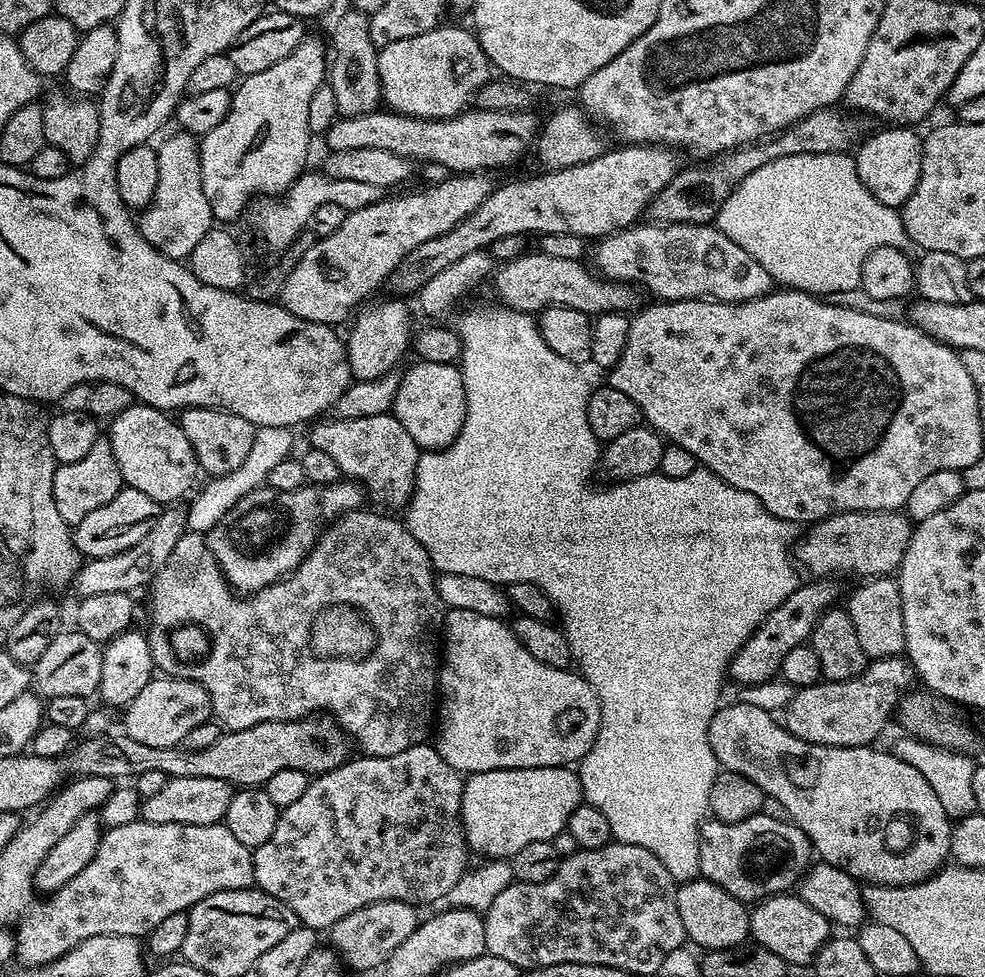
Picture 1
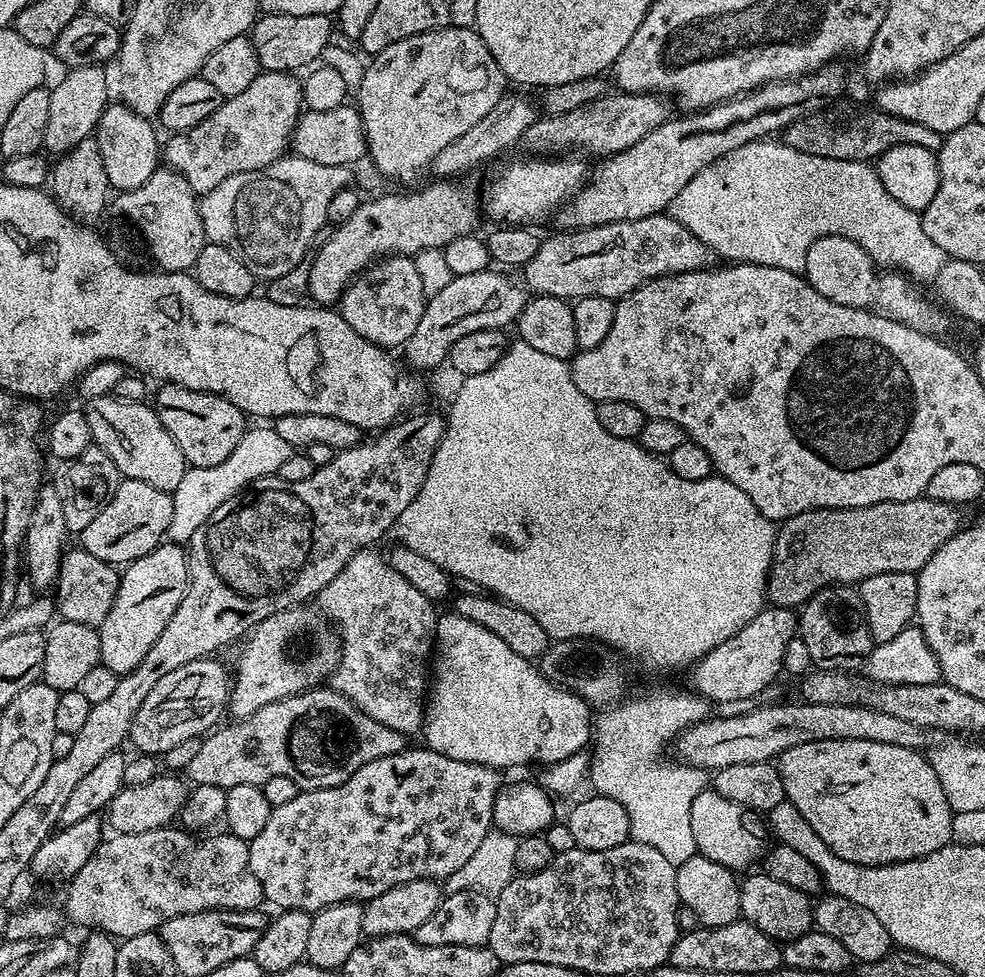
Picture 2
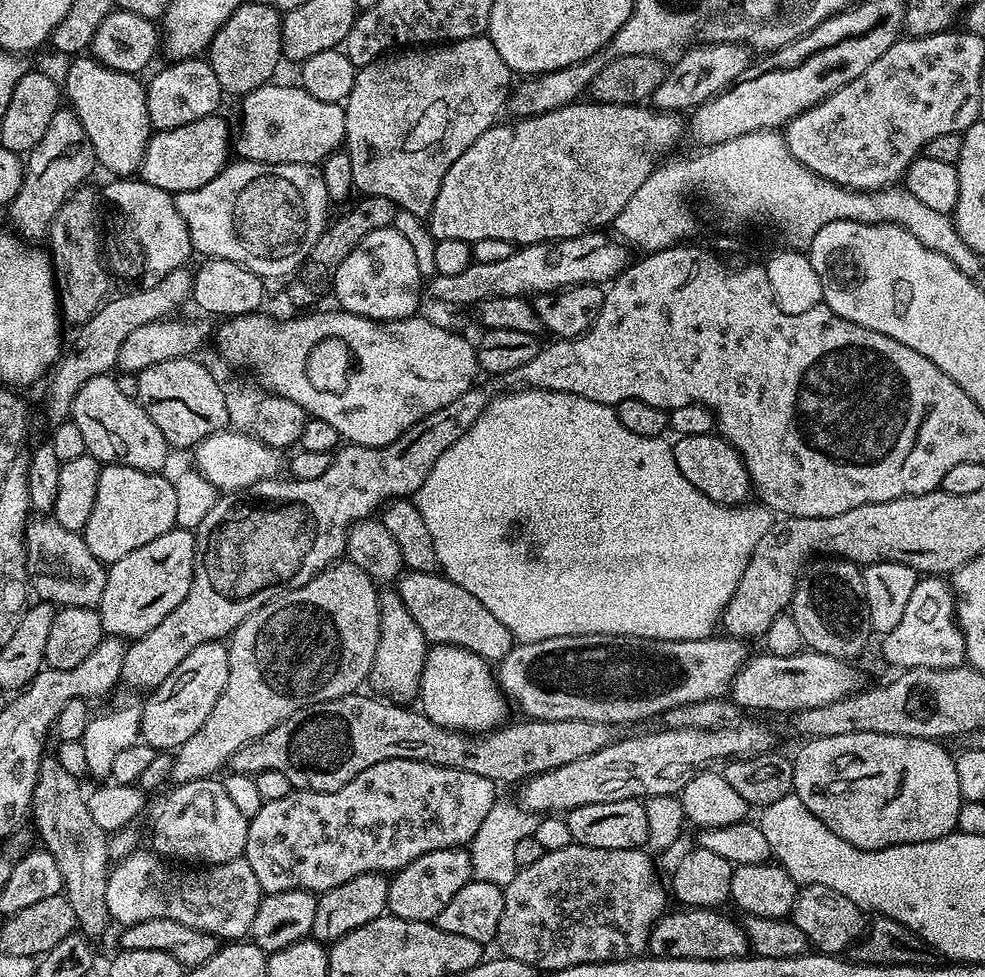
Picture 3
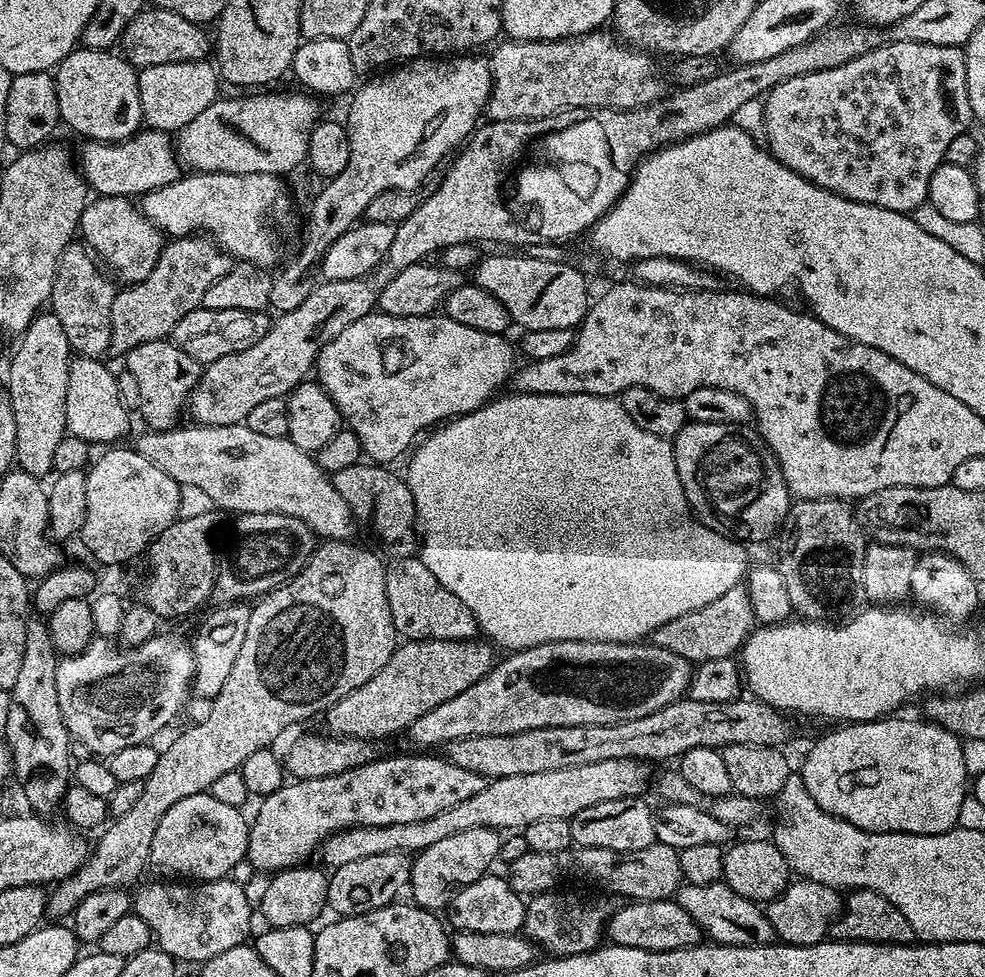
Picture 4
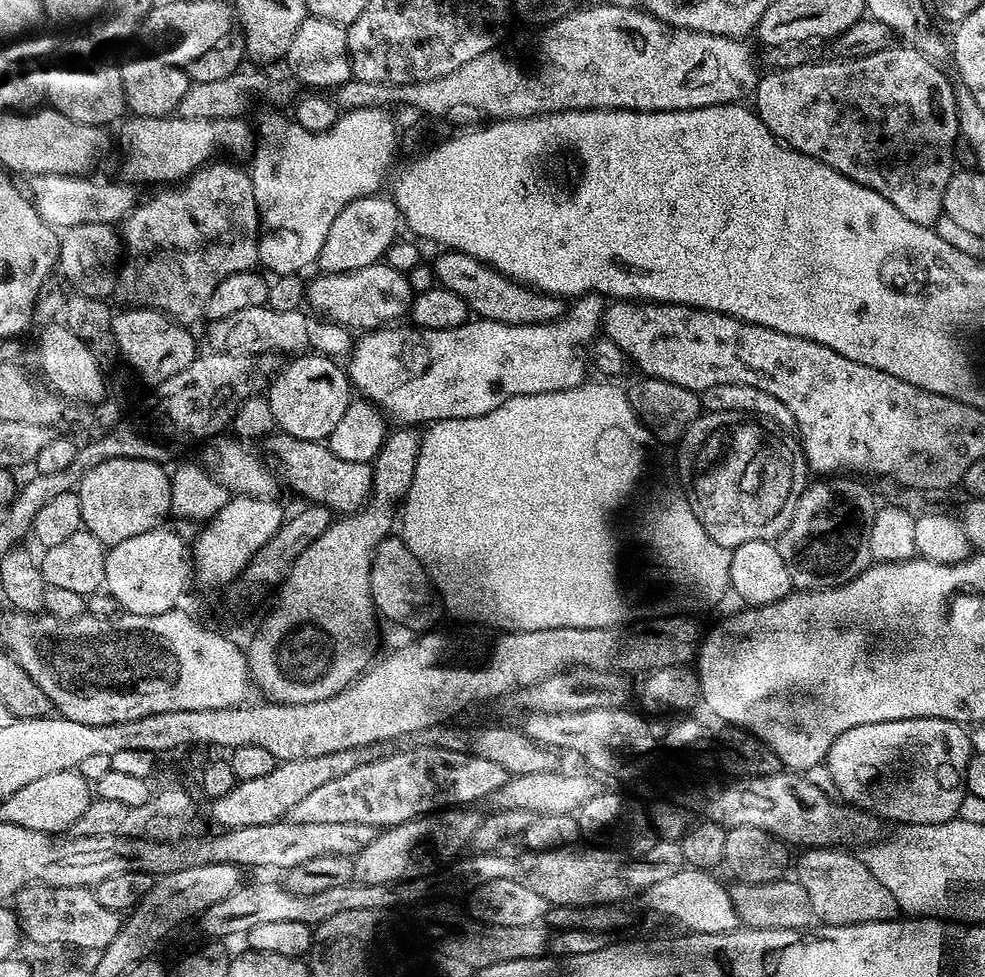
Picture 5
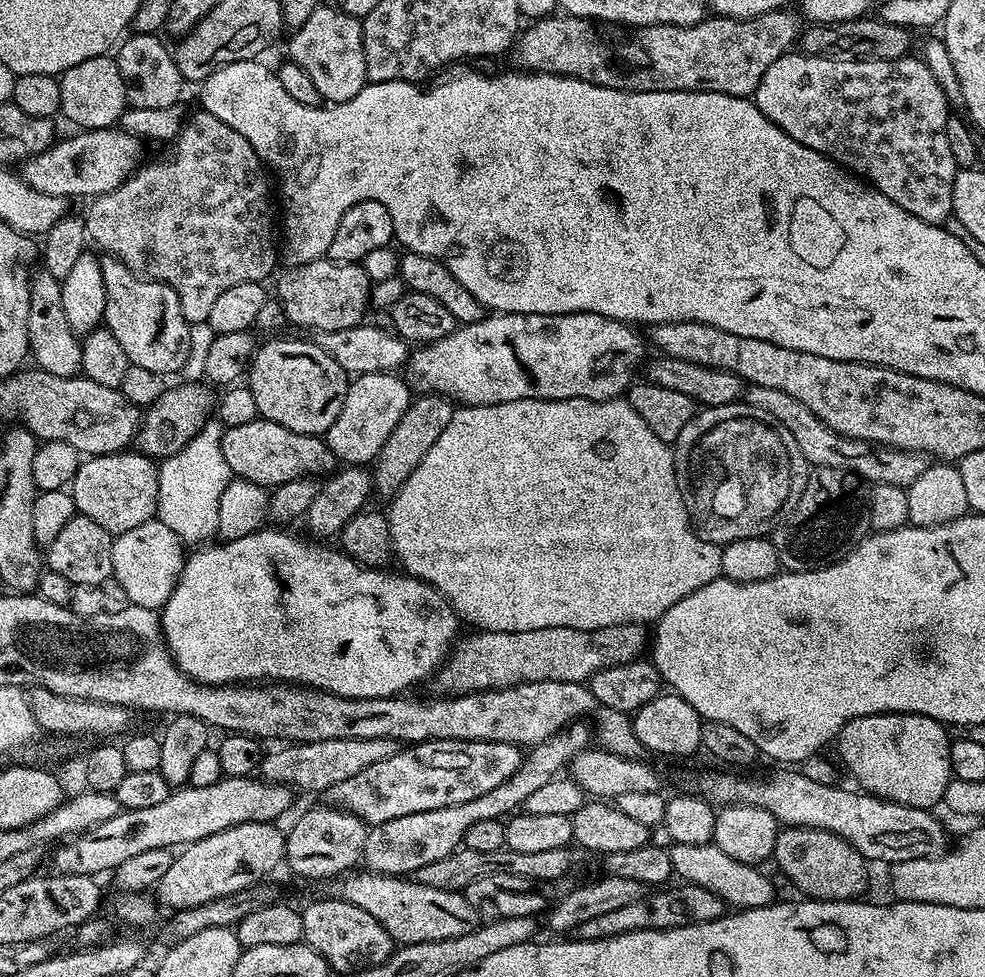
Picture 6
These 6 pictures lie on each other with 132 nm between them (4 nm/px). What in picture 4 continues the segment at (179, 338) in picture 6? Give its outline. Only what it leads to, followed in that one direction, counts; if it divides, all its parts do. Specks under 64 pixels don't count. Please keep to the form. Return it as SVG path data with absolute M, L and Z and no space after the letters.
M168 338L142 342L127 352L123 360L123 367L134 374L138 382L138 391L142 397L138 415L148 423L145 425L154 432L176 428L181 423L180 415L185 415L189 396L200 380L202 365Z

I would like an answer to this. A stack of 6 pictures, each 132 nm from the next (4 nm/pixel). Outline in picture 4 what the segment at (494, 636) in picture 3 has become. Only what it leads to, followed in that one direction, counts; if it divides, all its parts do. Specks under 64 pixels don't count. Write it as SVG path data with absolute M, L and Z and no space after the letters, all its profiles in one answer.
M401 556L393 559L385 567L386 574L386 602L390 602L390 618L394 618L394 626L397 633L405 641L409 640L471 640L477 635L478 625L474 614L462 606L459 598L454 598L454 594L450 594L450 590L446 590L446 586L442 586L438 582L438 578L434 578L434 574L430 574L430 570L426 570L424 563L416 556Z

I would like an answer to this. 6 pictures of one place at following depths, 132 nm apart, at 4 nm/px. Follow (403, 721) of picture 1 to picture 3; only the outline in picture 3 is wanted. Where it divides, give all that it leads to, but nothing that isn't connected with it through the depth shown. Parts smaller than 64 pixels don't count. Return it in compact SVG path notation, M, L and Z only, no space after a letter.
M385 591L380 598L380 641L374 654L374 666L367 679L367 683L372 684L371 691L392 702L415 701L429 647L418 622L410 618L410 610L406 610L399 591Z

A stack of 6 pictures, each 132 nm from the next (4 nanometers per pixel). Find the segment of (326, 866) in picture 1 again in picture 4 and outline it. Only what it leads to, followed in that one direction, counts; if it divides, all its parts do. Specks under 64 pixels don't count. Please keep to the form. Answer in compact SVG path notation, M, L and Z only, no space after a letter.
M420 754L424 756L388 756L385 760L374 758L369 764L357 768L348 768L338 774L330 774L322 778L309 780L293 779L284 783L274 794L263 797L259 801L260 809L256 817L251 817L247 863L252 863L260 872L275 874L285 872L287 868L299 868L311 856L317 855L318 849L327 836L342 832L346 828L358 826L398 826L408 822L422 822L424 818L434 818L434 814L442 814L468 798L474 798L478 790L486 783L483 776L470 770L462 770L462 766L454 766L443 755Z

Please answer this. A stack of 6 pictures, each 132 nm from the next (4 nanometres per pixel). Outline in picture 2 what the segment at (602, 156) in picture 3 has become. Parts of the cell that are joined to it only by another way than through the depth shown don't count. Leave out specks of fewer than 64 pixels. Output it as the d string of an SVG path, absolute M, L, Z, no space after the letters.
M528 158L532 160L512 160L500 172L497 180L492 180L488 184L488 189L482 192L482 208L488 216L500 226L528 226L531 220L544 220L553 215L560 205L573 196L586 179L585 161L572 160L576 158Z

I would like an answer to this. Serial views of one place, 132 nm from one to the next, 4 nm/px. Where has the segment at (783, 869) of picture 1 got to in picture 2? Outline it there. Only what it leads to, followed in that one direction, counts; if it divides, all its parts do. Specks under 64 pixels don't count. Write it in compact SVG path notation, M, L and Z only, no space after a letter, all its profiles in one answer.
M705 786L698 798L694 798L694 806L690 806L690 830L694 830L699 855L710 858L710 862L718 862L718 866L733 870L748 868L755 860L757 863L770 844L770 832L761 813L738 806L738 802L730 802L730 798L722 798L722 794L710 786Z

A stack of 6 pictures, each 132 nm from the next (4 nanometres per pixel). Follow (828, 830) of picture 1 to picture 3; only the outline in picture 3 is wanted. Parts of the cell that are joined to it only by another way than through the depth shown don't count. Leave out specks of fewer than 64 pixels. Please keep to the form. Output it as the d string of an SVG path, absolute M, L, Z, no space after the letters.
M855 732L854 734L838 734L834 738L812 738L801 744L804 745L801 746L800 753L792 760L793 793L798 798L802 798L806 810L810 810L810 814L814 814L819 820L826 822L826 826L830 830L834 830L834 834L838 834L838 838L846 838L846 842L850 842L850 846L858 846L869 852L870 850L882 850L884 847L898 846L902 843L930 842L932 839L942 838L944 835L957 831L958 810L962 803L958 786L958 770L953 753L948 753L944 749L943 743L909 736L895 736L894 734Z

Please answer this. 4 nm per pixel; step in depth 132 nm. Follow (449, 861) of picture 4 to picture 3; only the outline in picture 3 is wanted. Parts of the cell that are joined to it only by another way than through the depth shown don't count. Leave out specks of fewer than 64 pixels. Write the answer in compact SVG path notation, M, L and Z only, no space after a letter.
M464 848L430 850L422 858L414 858L406 867L401 868L388 881L388 912L410 922L434 922L450 898L462 890L473 879L471 858Z

